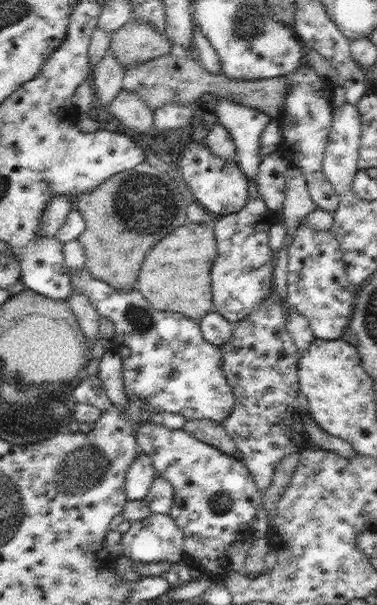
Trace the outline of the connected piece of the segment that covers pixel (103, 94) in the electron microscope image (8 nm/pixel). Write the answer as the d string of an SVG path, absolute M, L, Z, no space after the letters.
M109 49L103 59L95 65L93 82L97 104L109 106L115 95L124 88L125 68Z

